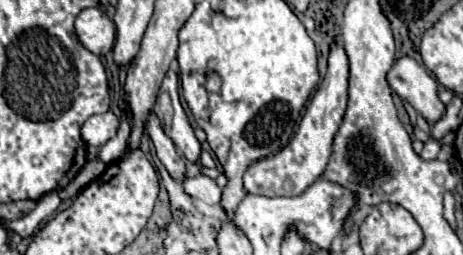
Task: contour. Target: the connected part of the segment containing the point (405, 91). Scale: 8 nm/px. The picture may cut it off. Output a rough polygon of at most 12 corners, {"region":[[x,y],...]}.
{"region":[[400,57],[388,83],[430,125],[444,117],[436,81]]}

